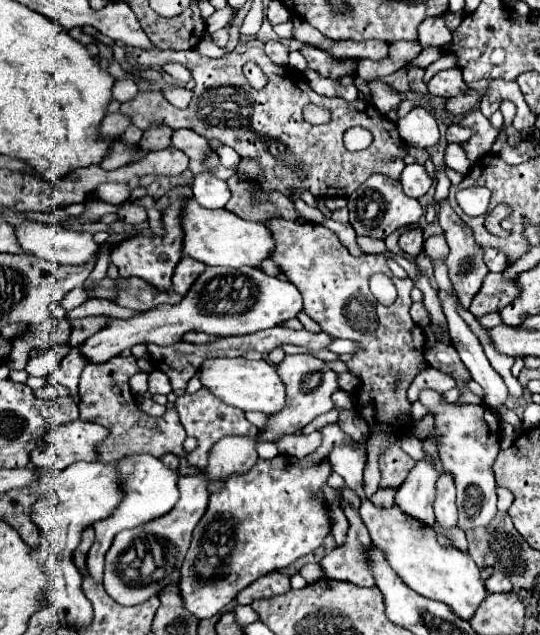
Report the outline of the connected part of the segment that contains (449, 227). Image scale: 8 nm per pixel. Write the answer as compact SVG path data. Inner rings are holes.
M443 198L443 200L439 202L439 226L443 228L443 234L445 234L447 244L449 244L449 248L451 248L451 252L449 252L449 256L447 256L447 260L445 260L445 264L447 264L447 268L449 268L449 280L451 280L451 284L453 284L453 288L455 288L461 304L463 304L465 308L469 308L471 296L475 296L475 292L481 288L485 276L489 274L489 268L487 268L485 262L483 262L483 246L479 246L479 244L475 242L473 230L453 212L453 208L451 208L451 204L449 204L447 198Z

